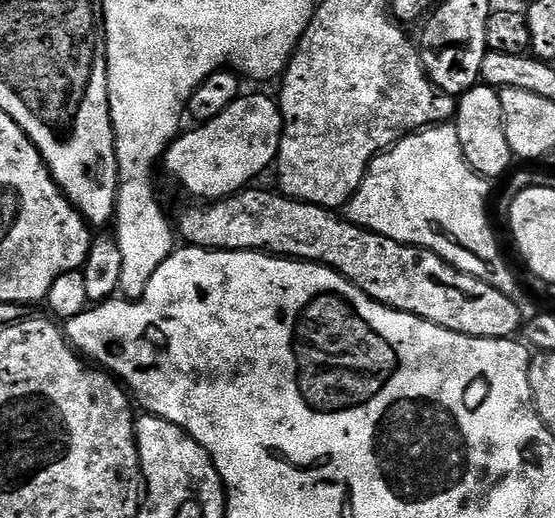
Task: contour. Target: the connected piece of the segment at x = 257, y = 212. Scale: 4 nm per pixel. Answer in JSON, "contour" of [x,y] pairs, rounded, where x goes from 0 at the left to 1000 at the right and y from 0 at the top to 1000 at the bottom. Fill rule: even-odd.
{"contour":[[[459,365],[434,367],[386,394],[344,394],[351,398],[326,407],[323,429],[319,421],[321,458],[335,473],[371,483],[463,483],[541,506],[575,506],[622,533],[686,589],[750,606],[825,645],[926,654],[933,637],[937,643],[946,610],[923,569],[895,564],[895,556],[831,525],[780,485],[733,475],[654,436],[640,436],[582,398],[533,390],[503,371],[486,375]]]}

